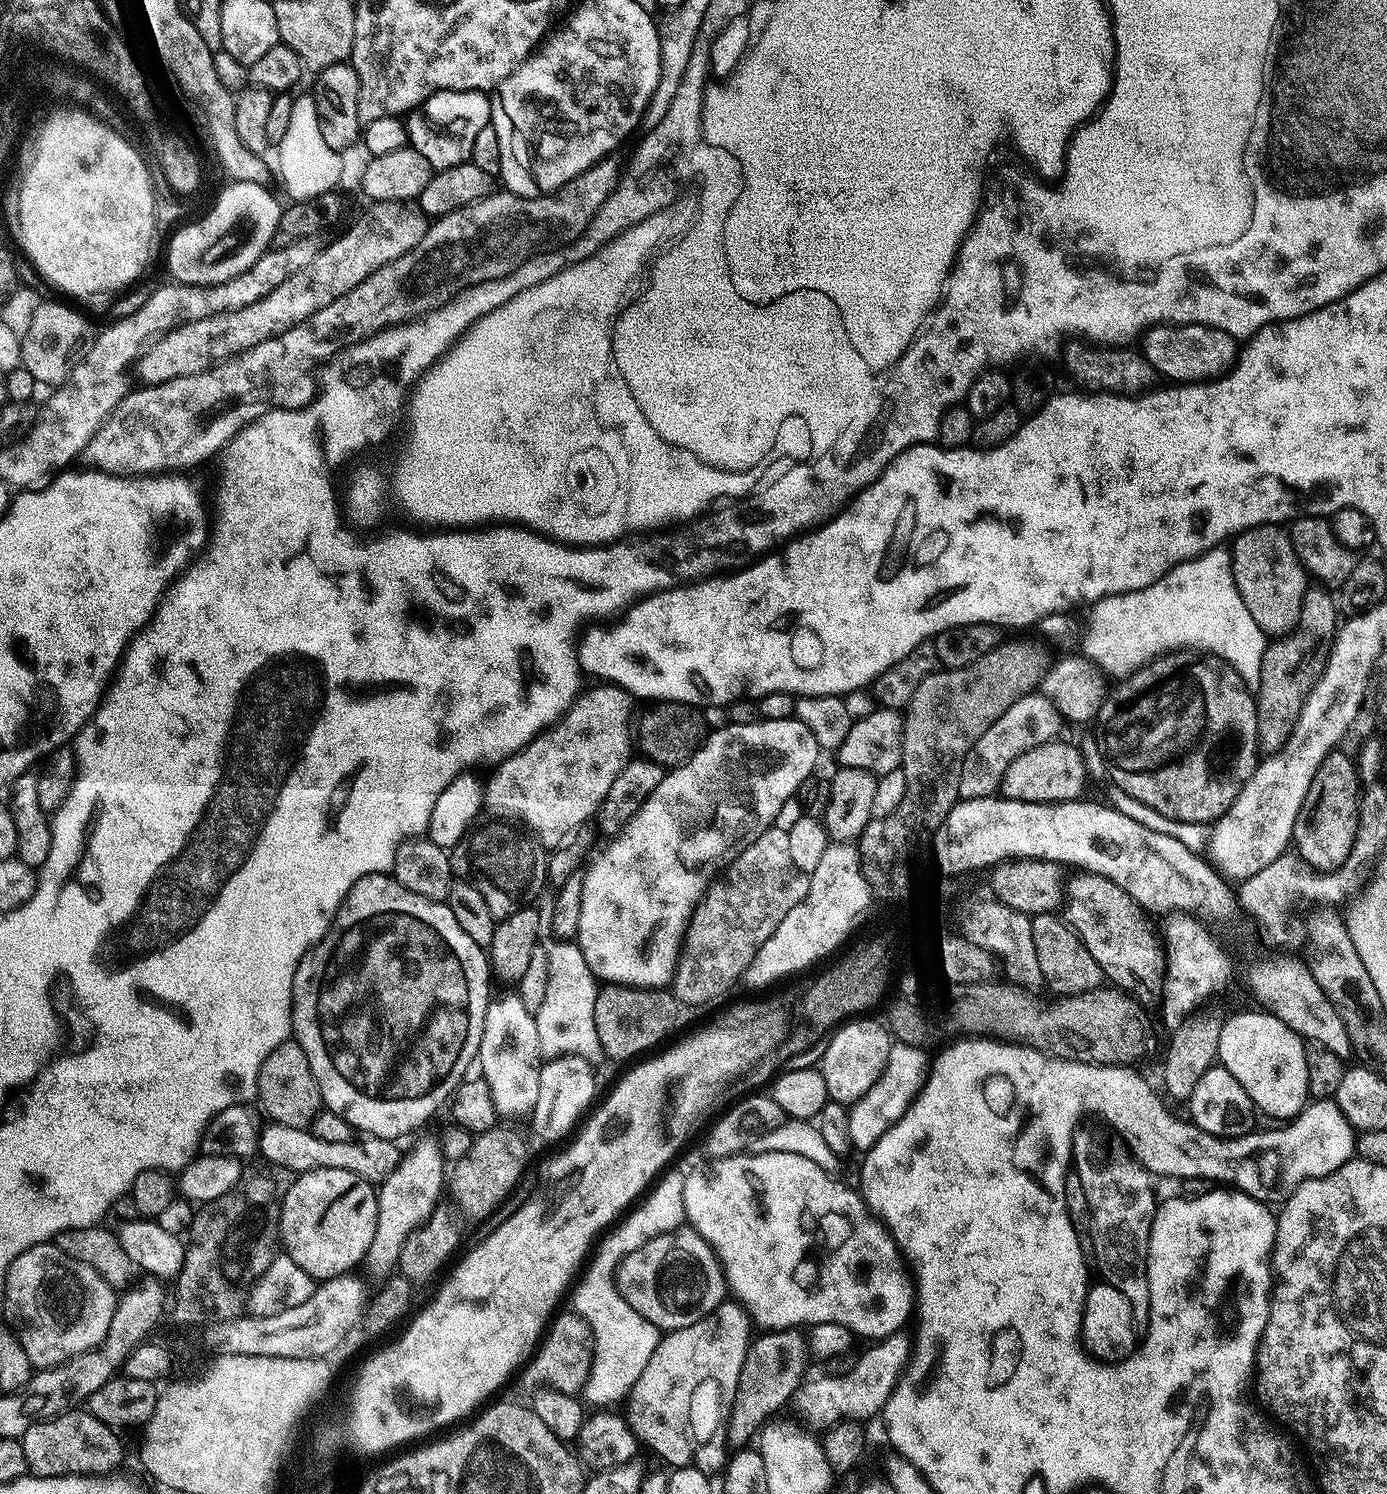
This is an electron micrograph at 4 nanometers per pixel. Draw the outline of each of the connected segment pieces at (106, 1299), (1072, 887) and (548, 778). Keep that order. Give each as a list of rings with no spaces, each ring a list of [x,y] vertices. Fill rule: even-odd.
[[[55,1242],[39,1244],[14,1258],[6,1278],[4,1288],[4,1316],[7,1327],[22,1342],[26,1358],[30,1358],[33,1369],[53,1368],[70,1358],[92,1348],[98,1348],[110,1330],[110,1318],[114,1318],[117,1293],[86,1262],[70,1258]]]
[[[1084,872],[1069,879],[1066,896],[1069,925],[1079,934],[1111,983],[1123,984],[1132,975],[1144,980],[1148,968],[1154,972],[1167,967],[1168,956],[1159,933],[1157,936],[1153,924],[1148,921],[1146,910],[1126,890],[1105,876]]]
[[[604,682],[596,687],[600,688],[592,688],[589,692],[588,689],[581,691],[580,695],[576,697],[576,701],[570,705],[559,722],[553,724],[550,728],[545,728],[544,731],[541,732],[540,735],[535,736],[523,750],[515,752],[510,758],[501,760],[499,764],[495,765],[495,767],[491,769],[492,777],[486,780],[484,784],[484,808],[487,809],[487,811],[492,811],[493,814],[496,815],[493,817],[503,818],[508,822],[525,820],[525,822],[532,827],[532,829],[530,829],[531,835],[540,841],[540,845],[542,845],[545,850],[561,847],[561,845],[572,837],[579,828],[585,827],[585,825],[591,821],[588,820],[591,816],[593,819],[593,817],[599,813],[604,799],[606,798],[606,794],[610,790],[610,786],[614,786],[614,778],[618,778],[618,774],[622,774],[622,770],[628,764],[634,752],[634,716],[632,720],[632,704],[634,704],[634,697],[631,696],[625,688],[617,688],[615,684]]]

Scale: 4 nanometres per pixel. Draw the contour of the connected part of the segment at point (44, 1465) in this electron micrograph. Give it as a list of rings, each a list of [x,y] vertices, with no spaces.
[[[69,1410],[49,1420],[37,1420],[22,1438],[28,1471],[34,1476],[111,1473],[124,1460],[124,1444],[116,1436],[117,1429],[106,1426],[87,1410]]]

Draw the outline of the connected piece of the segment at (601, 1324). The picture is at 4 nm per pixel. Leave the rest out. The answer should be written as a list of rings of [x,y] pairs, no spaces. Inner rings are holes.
[[[665,1171],[655,1181],[651,1191],[595,1245],[594,1255],[591,1257],[592,1265],[590,1260],[587,1267],[583,1269],[584,1277],[582,1277],[583,1272],[579,1277],[580,1285],[578,1285],[579,1280],[575,1285],[576,1293],[574,1293],[575,1288],[571,1293],[571,1296],[573,1295],[571,1307],[591,1324],[596,1338],[596,1358],[592,1363],[592,1373],[582,1389],[583,1399],[588,1404],[589,1402],[596,1404],[592,1406],[616,1406],[612,1404],[618,1403],[619,1400],[621,1403],[632,1391],[634,1382],[638,1382],[638,1374],[646,1370],[646,1362],[650,1362],[650,1354],[654,1354],[660,1341],[661,1329],[652,1325],[642,1314],[638,1314],[638,1310],[634,1310],[630,1302],[622,1298],[622,1294],[616,1289],[614,1273],[620,1259],[630,1250],[638,1250],[638,1246],[642,1246],[650,1238],[658,1234],[666,1234],[685,1223],[685,1173],[672,1171]]]

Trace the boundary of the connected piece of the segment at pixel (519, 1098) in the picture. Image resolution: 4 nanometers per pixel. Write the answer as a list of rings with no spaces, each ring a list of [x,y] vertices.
[[[519,995],[493,999],[486,1010],[482,1026],[482,1042],[478,1057],[479,1075],[490,1086],[497,1117],[524,1116],[531,1113],[538,1102],[538,1078],[542,1067],[542,1053],[538,1042],[536,1017],[522,1006]]]

